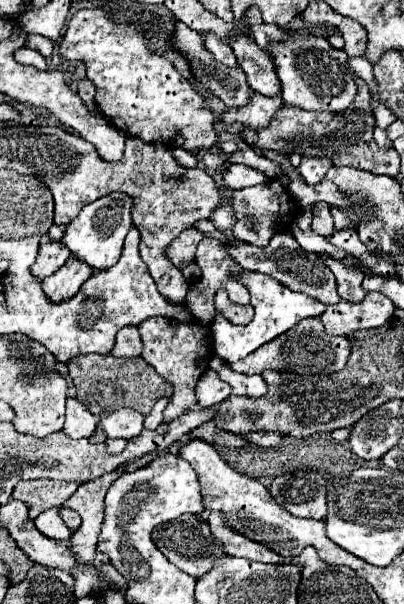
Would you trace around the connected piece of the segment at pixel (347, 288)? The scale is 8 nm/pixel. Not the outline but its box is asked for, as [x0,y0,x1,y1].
[318,253,364,301]

